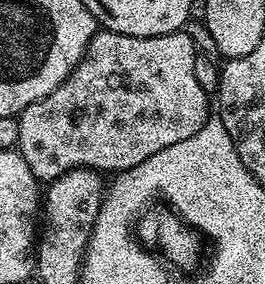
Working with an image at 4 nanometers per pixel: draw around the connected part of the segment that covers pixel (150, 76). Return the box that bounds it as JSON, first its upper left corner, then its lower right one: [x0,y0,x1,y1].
[18,29,210,184]

